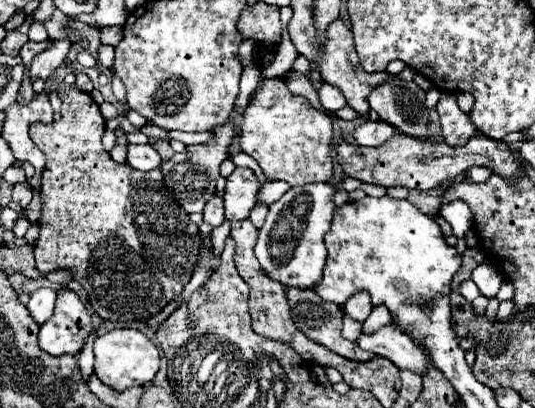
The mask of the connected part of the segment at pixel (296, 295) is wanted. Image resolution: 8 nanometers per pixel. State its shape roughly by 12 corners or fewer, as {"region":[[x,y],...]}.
{"region":[[287,288],[293,322],[305,336],[349,360],[369,362],[341,336],[341,306],[317,292]]}

